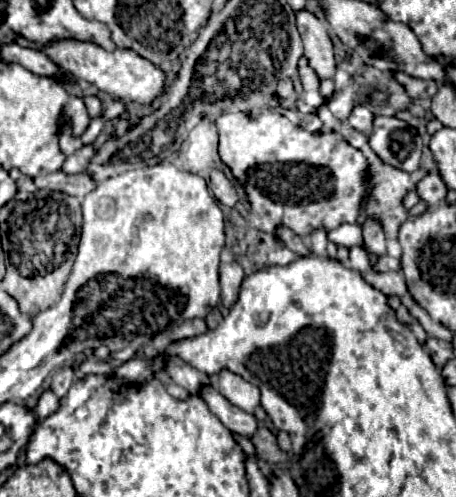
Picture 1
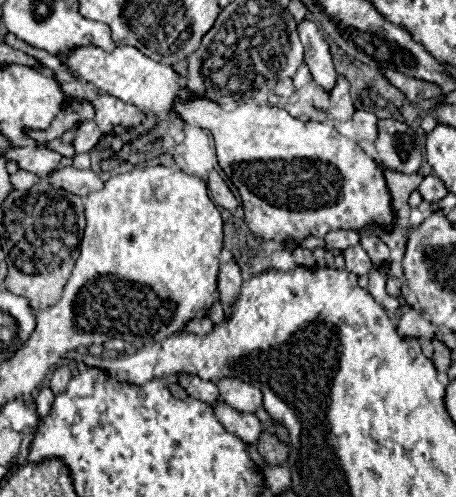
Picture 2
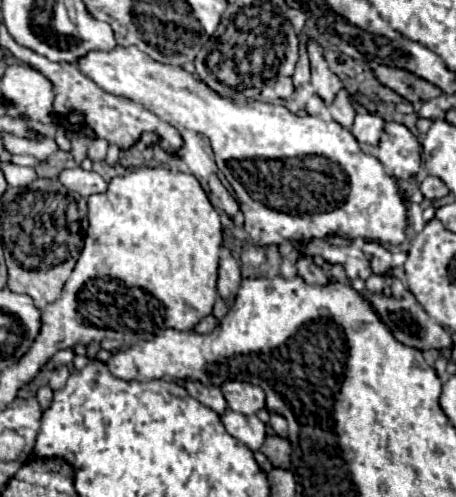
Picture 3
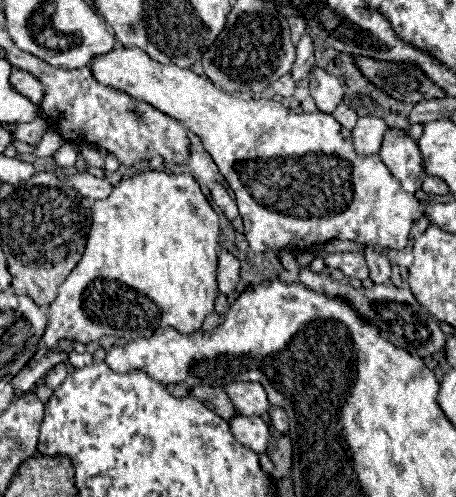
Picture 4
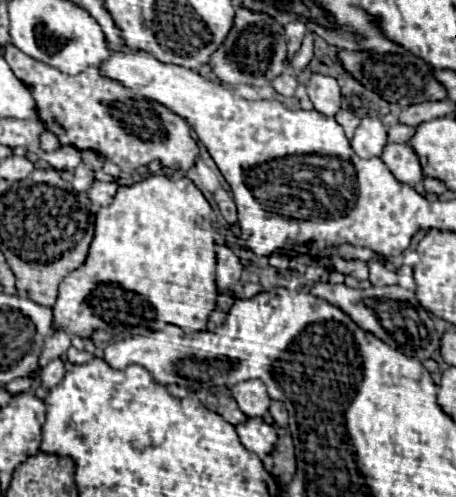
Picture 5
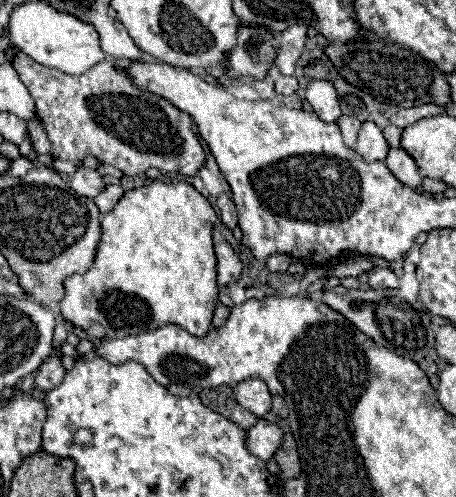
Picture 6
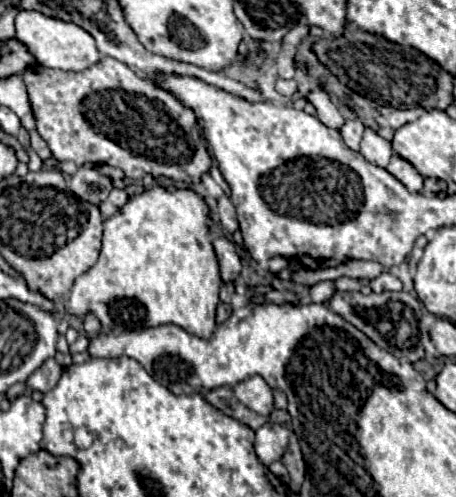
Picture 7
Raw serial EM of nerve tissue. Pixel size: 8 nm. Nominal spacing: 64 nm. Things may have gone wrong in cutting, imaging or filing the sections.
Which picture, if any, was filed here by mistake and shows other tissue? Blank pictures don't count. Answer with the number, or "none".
none

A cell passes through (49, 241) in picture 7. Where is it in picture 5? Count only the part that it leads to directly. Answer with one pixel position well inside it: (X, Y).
(44, 229)

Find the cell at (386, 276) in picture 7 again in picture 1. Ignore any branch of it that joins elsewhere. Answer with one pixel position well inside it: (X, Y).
(373, 232)

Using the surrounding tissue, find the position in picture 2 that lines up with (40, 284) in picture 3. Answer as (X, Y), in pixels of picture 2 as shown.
(40, 284)

